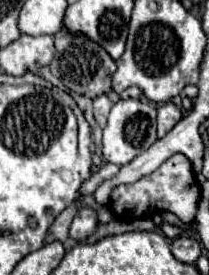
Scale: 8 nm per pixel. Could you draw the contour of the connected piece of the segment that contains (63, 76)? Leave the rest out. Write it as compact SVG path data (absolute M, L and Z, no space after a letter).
M59 31L55 35L55 59L51 61L49 69L69 91L95 99L111 91L111 77L115 73L115 61L107 55L103 47L89 41L87 37Z

